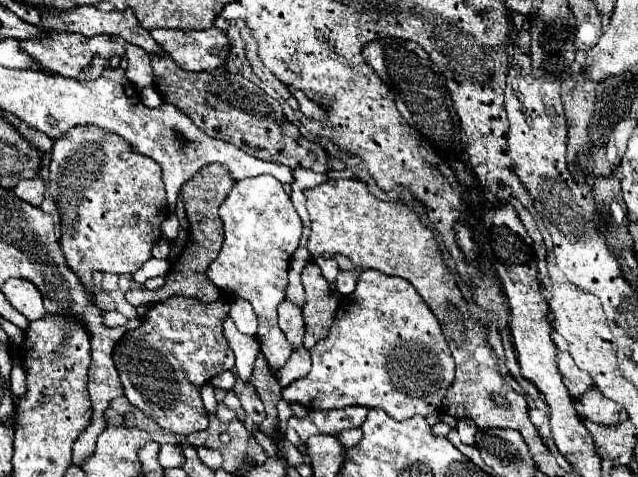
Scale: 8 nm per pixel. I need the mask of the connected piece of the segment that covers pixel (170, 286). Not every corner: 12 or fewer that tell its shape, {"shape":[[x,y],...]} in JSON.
{"shape":[[211,163],[183,185],[189,239],[163,287],[125,293],[133,307],[173,295],[209,303],[205,267],[223,245],[219,205],[233,185]]}

